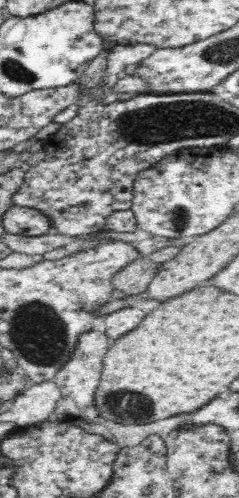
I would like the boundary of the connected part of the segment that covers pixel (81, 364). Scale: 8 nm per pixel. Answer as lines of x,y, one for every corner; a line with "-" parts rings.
94,329
81,332
77,338
77,346
73,348
71,358
56,373
54,381
59,385
60,397
57,399
53,418
70,425
85,424
99,420
99,411
93,403
93,396
103,371
103,356
112,340
106,332

